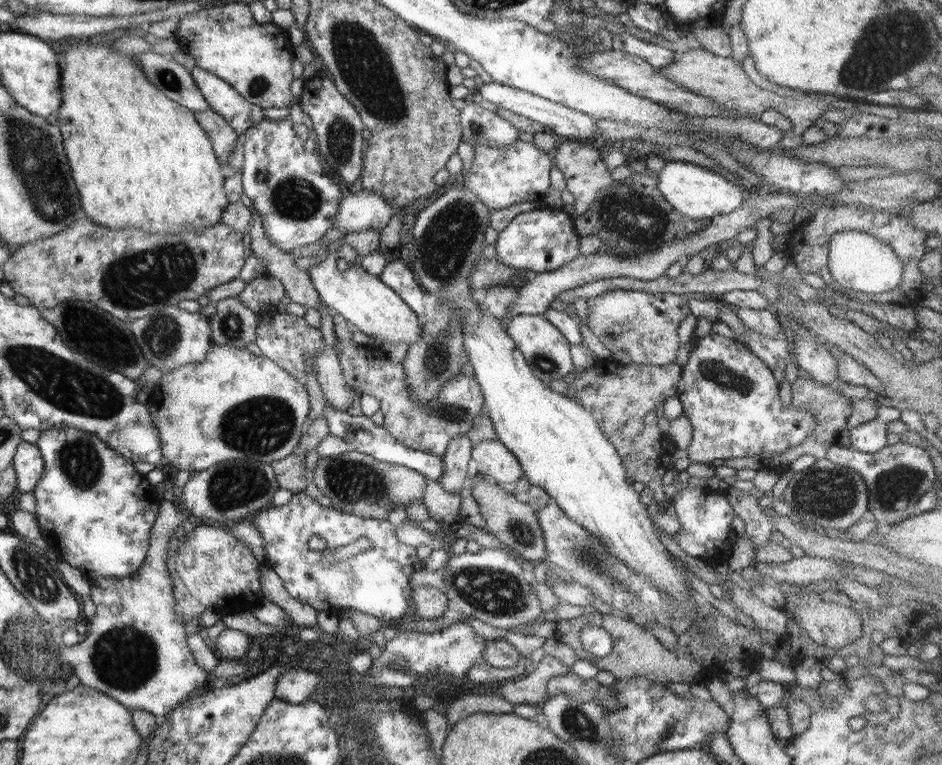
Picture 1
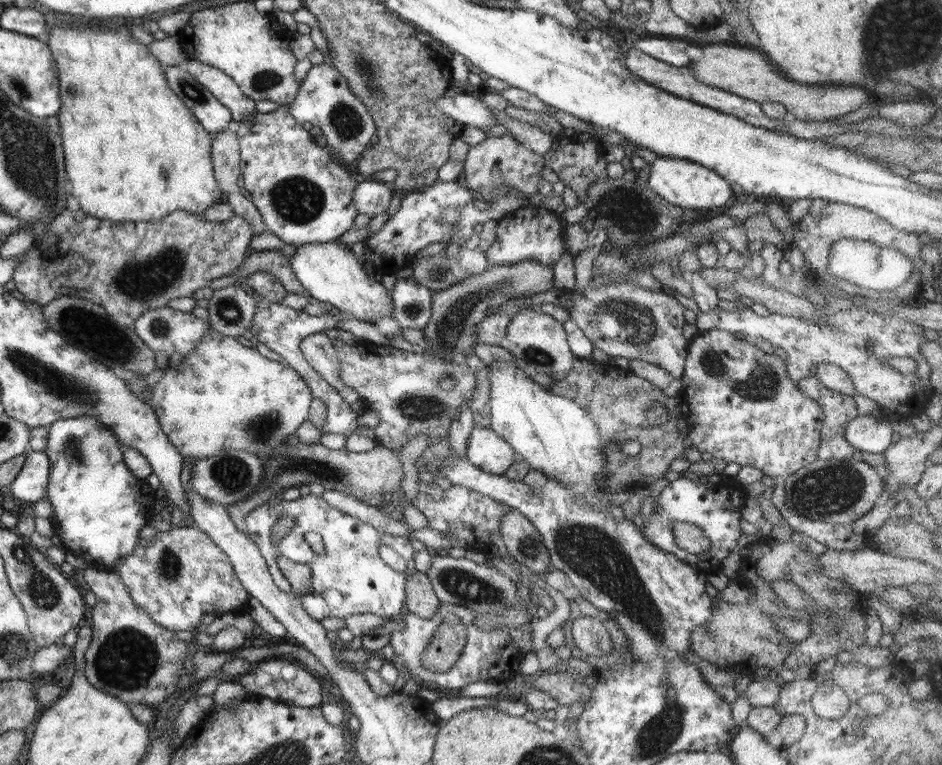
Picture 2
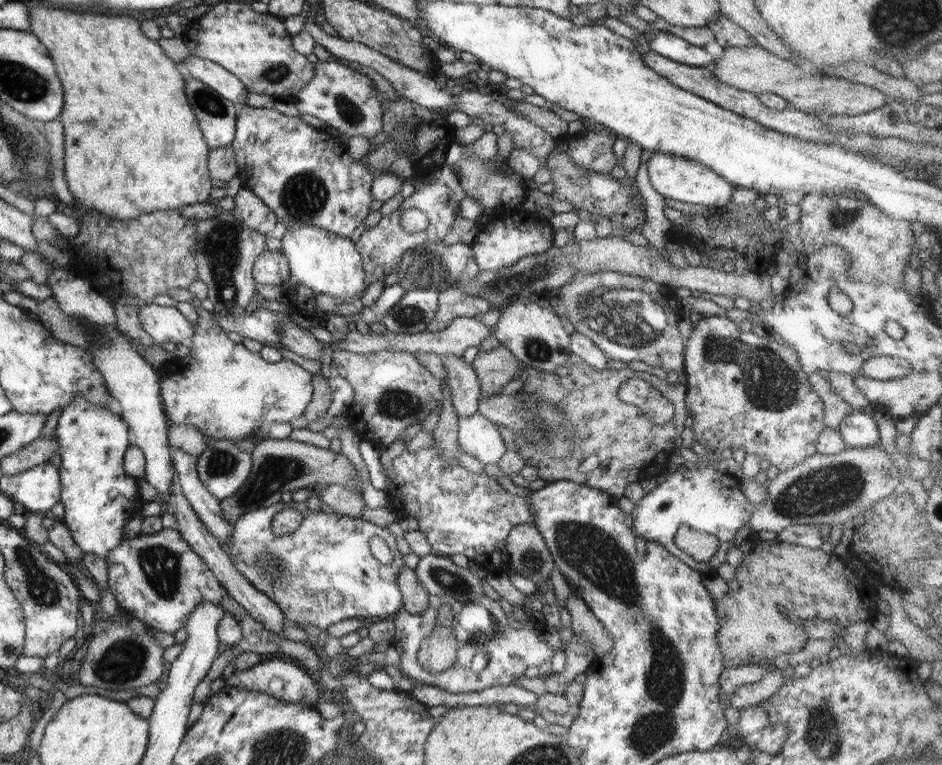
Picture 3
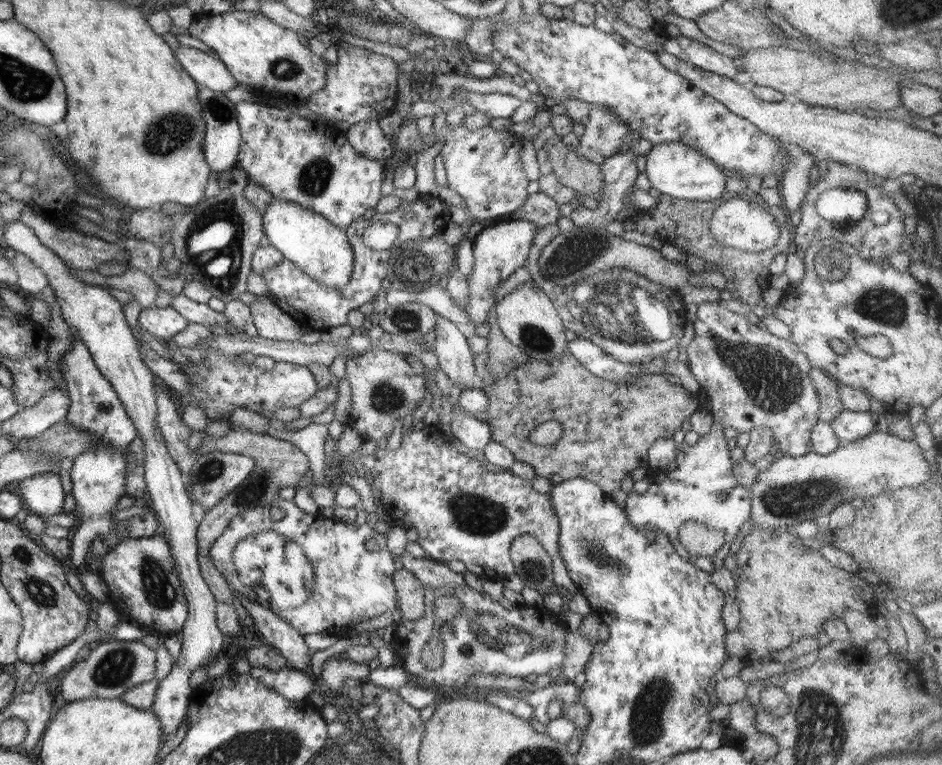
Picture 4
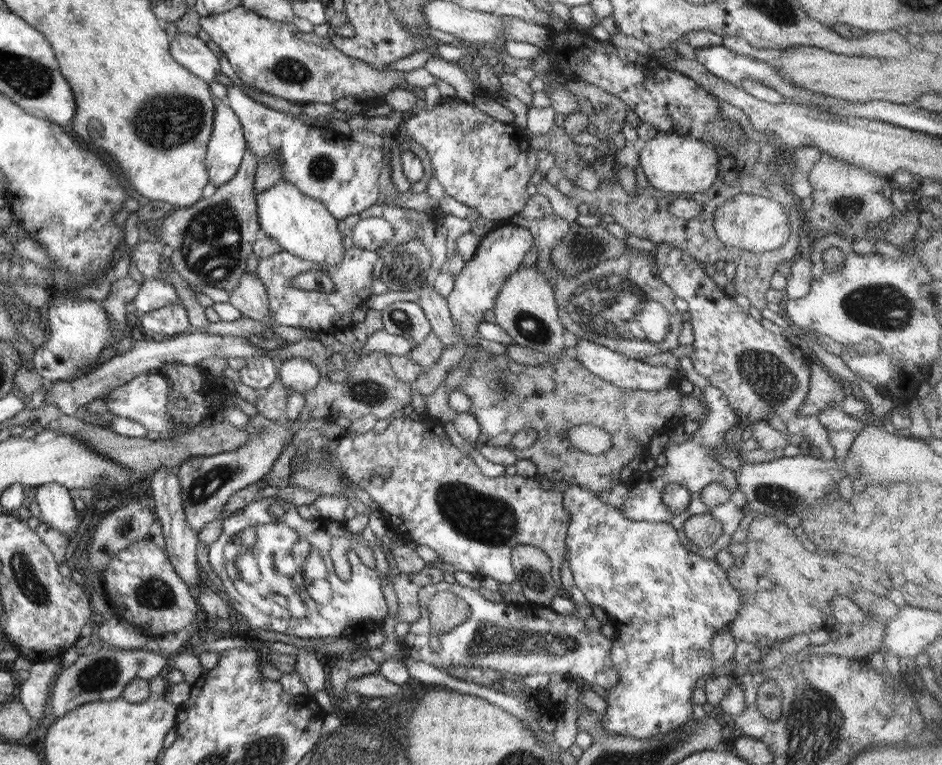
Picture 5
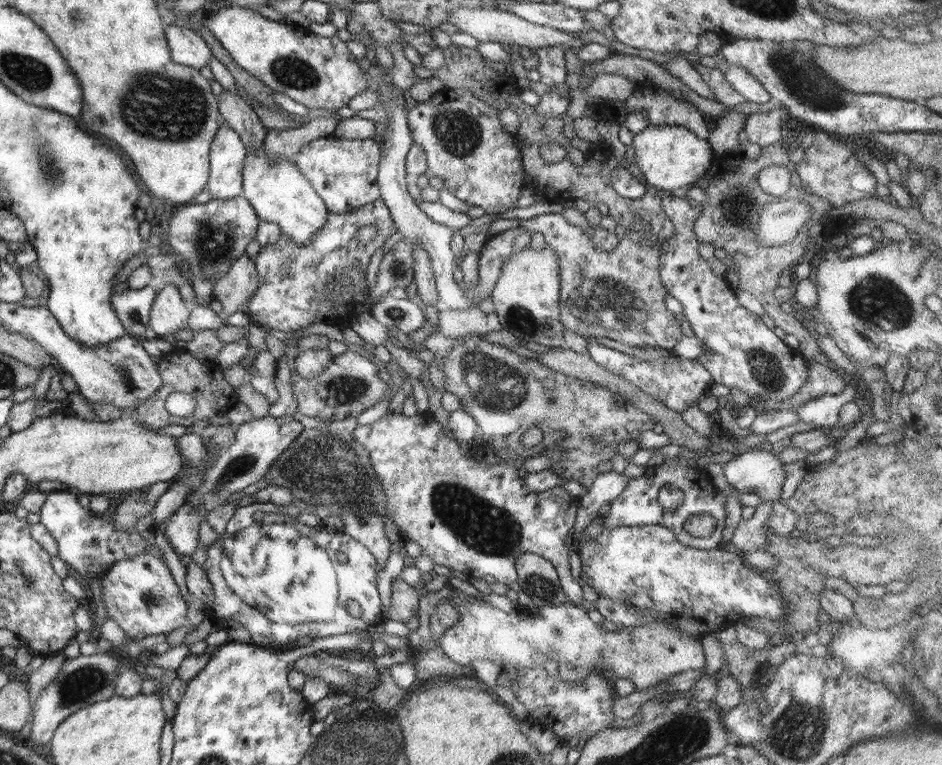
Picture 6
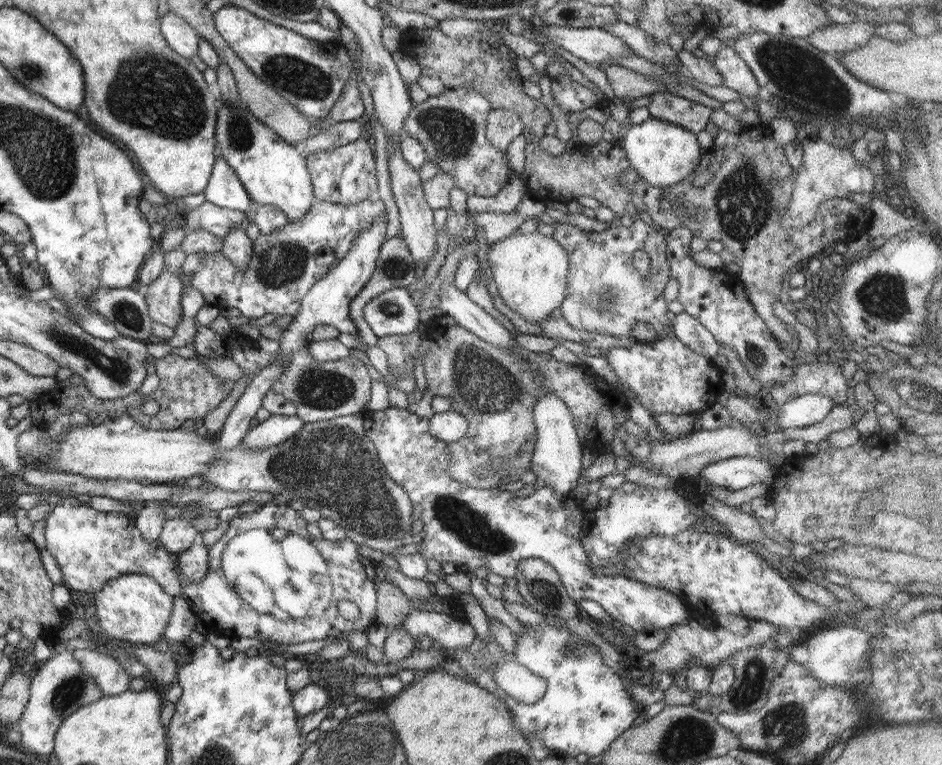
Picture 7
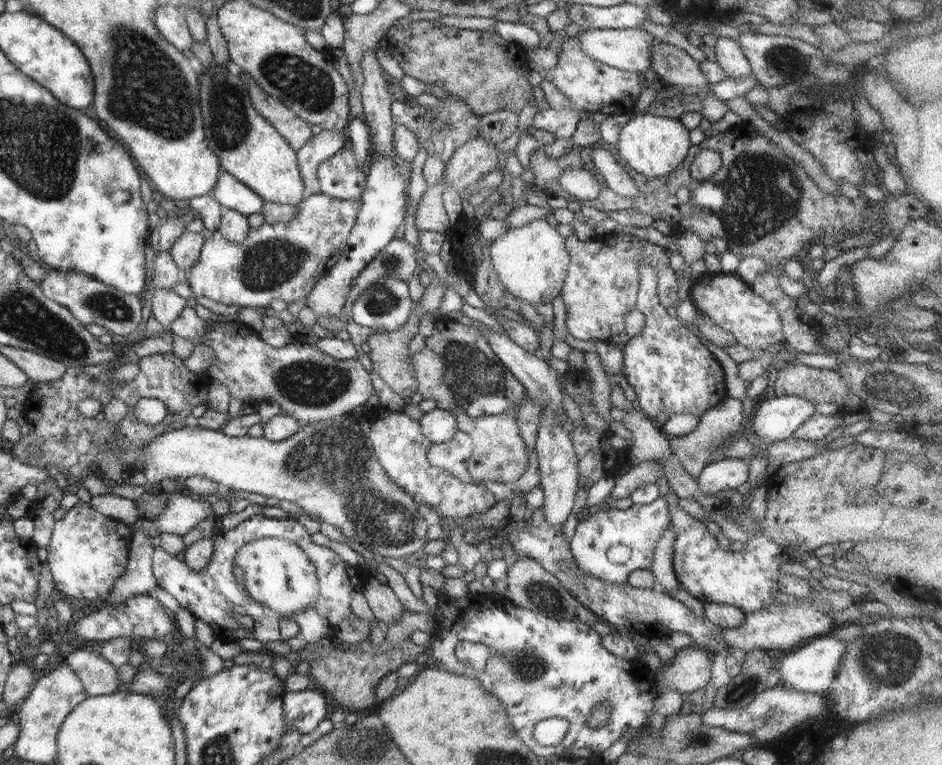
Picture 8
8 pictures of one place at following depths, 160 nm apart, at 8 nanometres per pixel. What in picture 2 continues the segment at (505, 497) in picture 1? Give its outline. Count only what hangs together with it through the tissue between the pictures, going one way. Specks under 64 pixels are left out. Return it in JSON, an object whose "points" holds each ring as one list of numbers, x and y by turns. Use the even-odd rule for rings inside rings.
{"points":[[519,510,502,515,499,526,506,550,536,574,548,572,549,552,537,528]]}

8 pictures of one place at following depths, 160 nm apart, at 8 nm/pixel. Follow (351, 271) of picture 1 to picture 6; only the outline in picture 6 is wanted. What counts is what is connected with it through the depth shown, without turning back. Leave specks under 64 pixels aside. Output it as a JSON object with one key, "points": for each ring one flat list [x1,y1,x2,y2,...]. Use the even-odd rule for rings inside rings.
{"points":[[263,146,255,152,248,152,245,156,242,197,248,200,260,221,277,225,282,233,290,237,290,241,298,246,308,245,308,242,313,241,314,235,322,230,322,227,326,225,326,219,328,219,328,208,314,191,312,183,297,170,295,161,273,160,265,153]]}

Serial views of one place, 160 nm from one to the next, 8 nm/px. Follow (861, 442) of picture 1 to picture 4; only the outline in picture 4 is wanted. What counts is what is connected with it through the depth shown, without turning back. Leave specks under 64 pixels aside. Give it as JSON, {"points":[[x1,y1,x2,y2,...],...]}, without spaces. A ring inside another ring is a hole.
{"points":[[844,409,830,424,836,436,847,444,866,438,874,432,874,422,871,412,852,412]]}

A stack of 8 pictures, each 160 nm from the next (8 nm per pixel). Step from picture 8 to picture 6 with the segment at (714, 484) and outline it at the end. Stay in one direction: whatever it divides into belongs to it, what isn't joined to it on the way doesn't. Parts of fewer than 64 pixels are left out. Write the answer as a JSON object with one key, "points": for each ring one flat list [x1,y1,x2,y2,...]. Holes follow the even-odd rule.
{"points":[[748,448,722,466,726,481,738,492,758,494,772,504,780,500,786,470,772,452]]}

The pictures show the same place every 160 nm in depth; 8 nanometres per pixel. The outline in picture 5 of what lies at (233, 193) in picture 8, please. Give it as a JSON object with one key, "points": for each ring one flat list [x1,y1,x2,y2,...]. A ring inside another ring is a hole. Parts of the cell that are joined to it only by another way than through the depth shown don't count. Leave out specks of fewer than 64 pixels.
{"points":[[216,101,205,160,209,182,216,188,228,183,239,169,246,149,238,115,231,106]]}

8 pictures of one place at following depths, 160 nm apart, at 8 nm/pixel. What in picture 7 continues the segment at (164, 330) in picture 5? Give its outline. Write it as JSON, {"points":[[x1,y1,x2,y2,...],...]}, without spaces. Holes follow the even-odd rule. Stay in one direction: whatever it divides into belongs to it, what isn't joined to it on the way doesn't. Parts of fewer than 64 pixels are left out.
{"points":[[162,270,154,282,143,288,150,318,170,329,176,329,183,319,181,301,184,300,185,280]]}

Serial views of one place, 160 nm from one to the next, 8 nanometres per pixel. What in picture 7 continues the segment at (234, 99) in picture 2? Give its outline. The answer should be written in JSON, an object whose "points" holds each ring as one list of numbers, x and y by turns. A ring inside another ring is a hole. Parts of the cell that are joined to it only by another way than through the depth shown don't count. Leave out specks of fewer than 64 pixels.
{"points":[[169,12,161,17,161,33,168,46,182,58,191,59,199,54,201,38,181,16]]}

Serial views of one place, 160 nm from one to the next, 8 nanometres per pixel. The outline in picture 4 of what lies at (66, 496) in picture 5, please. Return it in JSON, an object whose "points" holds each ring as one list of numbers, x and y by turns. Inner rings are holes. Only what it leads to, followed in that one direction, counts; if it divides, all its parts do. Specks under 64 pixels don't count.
{"points":[[36,474,18,482,18,494,24,505,34,514,43,518,60,514,64,504,64,488,56,474]]}

